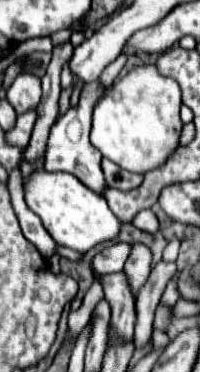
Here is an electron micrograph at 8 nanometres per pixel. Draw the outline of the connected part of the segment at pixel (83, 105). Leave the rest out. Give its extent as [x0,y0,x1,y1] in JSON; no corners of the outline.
[44,81,106,195]

